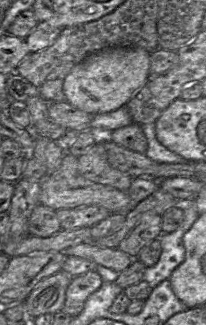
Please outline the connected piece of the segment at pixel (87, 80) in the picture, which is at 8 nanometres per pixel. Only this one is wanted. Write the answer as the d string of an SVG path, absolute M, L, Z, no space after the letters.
M114 47L88 56L66 75L64 101L92 116L125 106L149 78L150 54L139 47Z

